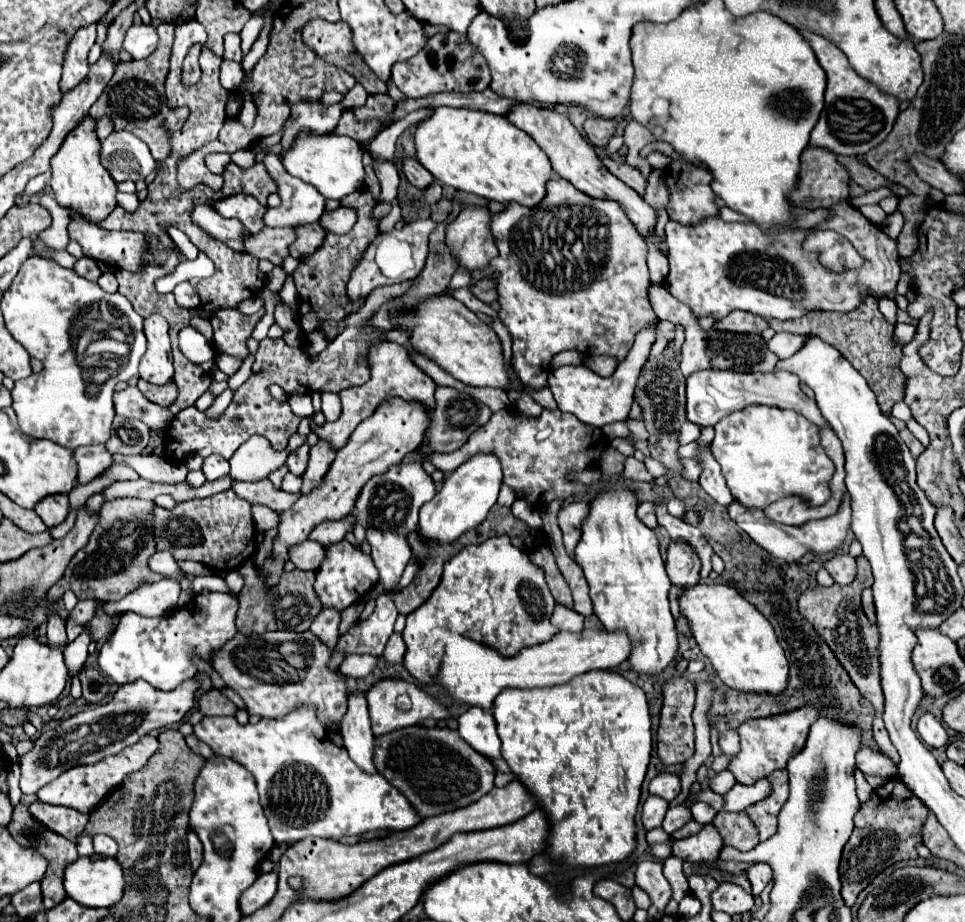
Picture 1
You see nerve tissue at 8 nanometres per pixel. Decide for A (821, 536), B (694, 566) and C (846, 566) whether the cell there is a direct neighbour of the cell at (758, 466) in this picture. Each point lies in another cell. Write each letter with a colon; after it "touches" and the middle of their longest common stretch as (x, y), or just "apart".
A: touches (745, 506)
B: apart
C: apart

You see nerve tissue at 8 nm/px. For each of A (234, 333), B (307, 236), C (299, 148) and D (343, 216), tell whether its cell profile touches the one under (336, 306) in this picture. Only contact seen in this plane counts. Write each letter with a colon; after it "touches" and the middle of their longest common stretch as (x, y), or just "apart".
A: apart
B: touches (317, 249)
C: touches (350, 193)
D: touches (352, 227)

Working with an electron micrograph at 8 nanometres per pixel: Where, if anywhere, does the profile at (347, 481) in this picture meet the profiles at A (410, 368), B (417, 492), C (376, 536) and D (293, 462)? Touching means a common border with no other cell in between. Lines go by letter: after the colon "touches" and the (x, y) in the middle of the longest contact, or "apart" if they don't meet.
A: touches (378, 407)
B: touches (370, 479)
C: apart
D: apart

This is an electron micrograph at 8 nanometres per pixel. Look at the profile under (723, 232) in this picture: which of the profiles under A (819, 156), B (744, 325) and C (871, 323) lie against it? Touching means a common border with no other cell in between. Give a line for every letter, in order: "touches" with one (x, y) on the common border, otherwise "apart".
A: touches (839, 203)
B: touches (742, 310)
C: touches (843, 311)

